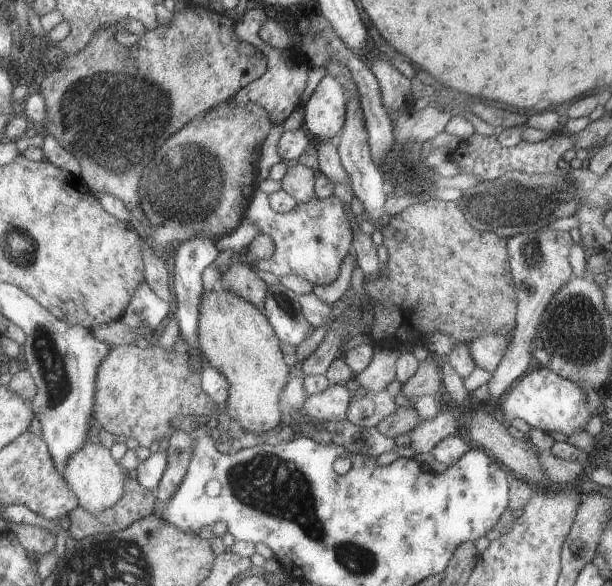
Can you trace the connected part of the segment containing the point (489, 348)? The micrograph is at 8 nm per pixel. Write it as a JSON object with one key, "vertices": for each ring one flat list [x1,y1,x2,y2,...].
{"vertices":[[487,334,487,336,477,338,469,346,471,346,471,354,473,354,477,366,495,374,499,364,505,358,509,346,511,346,511,336,505,338,505,336,499,336,499,334]]}

